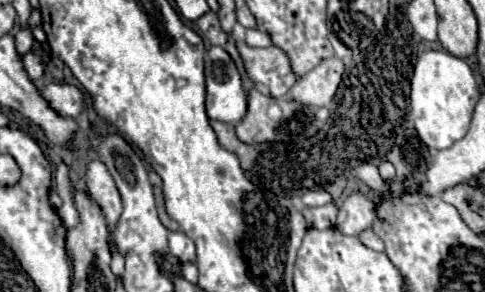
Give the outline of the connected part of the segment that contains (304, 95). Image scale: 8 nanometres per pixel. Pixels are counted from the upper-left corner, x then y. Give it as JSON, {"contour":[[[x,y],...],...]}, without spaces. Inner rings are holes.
{"contour":[[[328,58],[320,62],[320,66],[316,66],[312,72],[304,74],[288,90],[288,98],[304,106],[312,106],[312,108],[328,106],[340,86],[342,72],[344,72],[342,60]]]}

